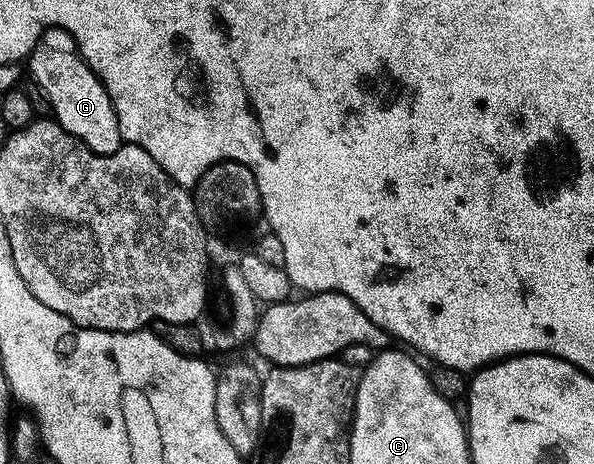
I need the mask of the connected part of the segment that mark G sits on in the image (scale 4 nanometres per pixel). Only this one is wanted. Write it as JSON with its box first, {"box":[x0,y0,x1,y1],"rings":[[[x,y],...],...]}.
{"box":[27,28,122,156],"rings":[[[62,28],[48,29],[41,37],[41,41],[33,50],[33,55],[27,61],[27,72],[28,75],[29,72],[33,75],[33,80],[41,87],[42,94],[49,99],[54,112],[52,115],[57,123],[63,126],[63,130],[67,130],[67,134],[75,137],[80,144],[86,144],[97,156],[110,156],[122,148],[121,127],[111,94],[100,78],[93,73],[93,67],[81,59],[81,53],[73,37],[68,36]]]}

